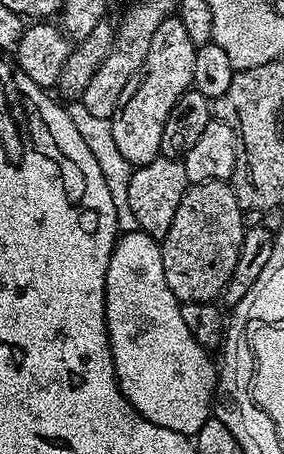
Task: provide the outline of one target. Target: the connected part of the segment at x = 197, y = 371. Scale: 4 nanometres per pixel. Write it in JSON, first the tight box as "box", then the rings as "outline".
{"box":[104,229,218,436],"outline":[[[141,229],[120,234],[110,256],[110,264],[106,268],[104,289],[106,328],[116,382],[122,396],[126,396],[128,403],[143,418],[150,420],[150,424],[158,424],[158,428],[170,428],[170,432],[195,436],[213,413],[218,366],[212,363],[212,358],[208,355],[211,353],[205,346],[194,340],[190,328],[186,328],[186,320],[182,320],[180,311],[181,305],[170,284],[166,284],[160,242]]]}

